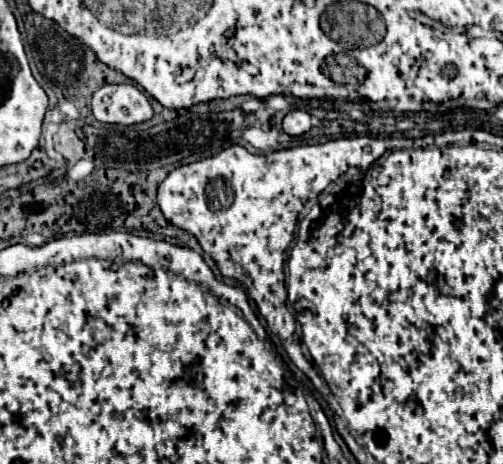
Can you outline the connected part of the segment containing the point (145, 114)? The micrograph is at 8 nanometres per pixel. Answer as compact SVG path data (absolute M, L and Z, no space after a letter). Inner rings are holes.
M104 85L92 97L92 113L102 123L134 125L152 119L150 101L136 85Z

